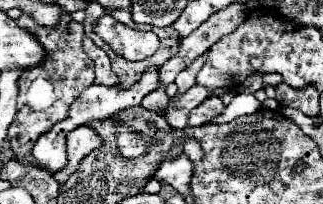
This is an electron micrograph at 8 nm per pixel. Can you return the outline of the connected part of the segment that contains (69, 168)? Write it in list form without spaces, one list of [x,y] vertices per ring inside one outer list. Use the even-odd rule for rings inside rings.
[[[77,126],[75,130],[69,132],[67,136],[67,166],[53,172],[53,178],[59,182],[59,184],[65,184],[69,180],[69,176],[77,170],[79,162],[91,152],[95,150],[97,146],[101,146],[103,140],[97,136],[97,132],[89,126]]]

